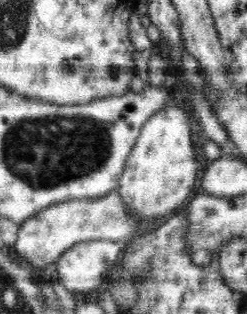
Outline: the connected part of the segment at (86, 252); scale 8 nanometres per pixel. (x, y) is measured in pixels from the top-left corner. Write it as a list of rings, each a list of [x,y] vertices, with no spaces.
[[[83,241],[67,249],[55,264],[58,281],[72,294],[103,289],[111,267],[121,263],[123,244]]]

